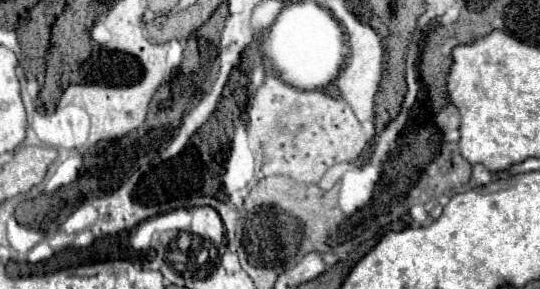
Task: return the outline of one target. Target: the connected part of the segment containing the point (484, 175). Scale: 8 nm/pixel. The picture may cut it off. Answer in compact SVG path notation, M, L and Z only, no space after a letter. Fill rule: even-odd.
M475 164L475 166L473 166L473 180L475 180L477 184L487 184L487 182L493 180L493 174L491 174L485 166Z

